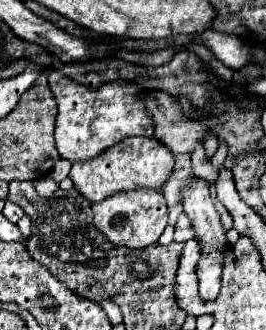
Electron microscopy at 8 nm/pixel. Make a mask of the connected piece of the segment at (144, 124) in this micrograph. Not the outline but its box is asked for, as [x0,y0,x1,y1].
[49,70,153,162]

